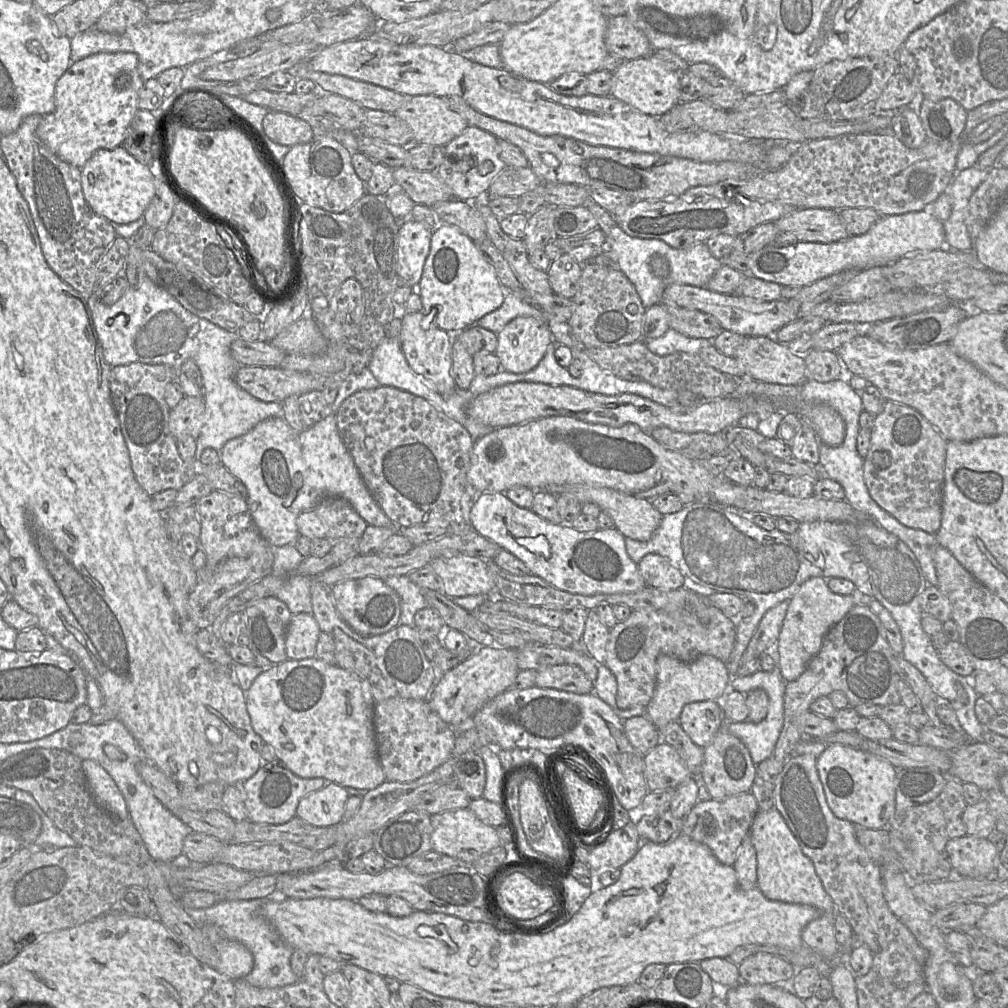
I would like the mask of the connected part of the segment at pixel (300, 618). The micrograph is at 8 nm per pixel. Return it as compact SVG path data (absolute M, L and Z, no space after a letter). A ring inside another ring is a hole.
M312 613L292 615L285 636L288 659L303 660L315 657L320 634L321 630Z

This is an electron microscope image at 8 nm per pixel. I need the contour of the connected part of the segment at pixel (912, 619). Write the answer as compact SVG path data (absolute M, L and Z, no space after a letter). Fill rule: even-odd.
M847 379L829 382L807 380L800 387L800 397L805 404L826 403L842 416L846 426L843 443L839 446L828 446L819 440L820 472L841 484L845 491L845 500L870 515L873 520L803 522L796 532L785 533L778 528L765 530L724 505L694 502L685 505L678 512L663 515L660 525L648 541L625 538L628 556L638 564L645 555L656 553L665 557L684 577L694 583L715 592L747 596L754 602L754 613L736 623L735 643L726 663L732 680L724 695L733 690L747 695L755 689L763 689L768 694L769 709L763 721L727 723L728 731L748 748L756 770L758 764L773 755L780 737L788 681L781 673L777 642L765 651L775 662L771 671L759 670L749 676L739 677L737 671L740 660L763 615L777 604L790 600L799 587L812 577L826 580L831 577L848 579L862 592L878 600L899 626L903 640L901 655L923 674L938 695L950 702L970 740L982 742L983 724L975 714L975 703L979 695L967 677L955 673L942 662L931 636L923 630L921 624L921 594L928 585L937 586L933 558L937 545L935 534L903 525L870 496L863 477L864 458L857 451L859 416L864 409L860 392L855 391Z

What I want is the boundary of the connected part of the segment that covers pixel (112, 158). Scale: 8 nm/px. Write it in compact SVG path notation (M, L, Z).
M123 146L98 149L81 167L84 198L97 215L112 224L128 224L141 218L155 194L152 166L133 157Z

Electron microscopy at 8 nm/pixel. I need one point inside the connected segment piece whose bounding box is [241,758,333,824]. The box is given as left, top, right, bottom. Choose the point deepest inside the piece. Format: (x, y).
(272, 794)

